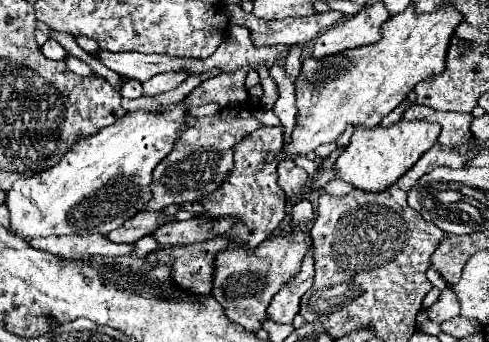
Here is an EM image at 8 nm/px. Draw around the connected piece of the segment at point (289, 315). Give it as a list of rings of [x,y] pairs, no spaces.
[[[308,251],[302,263],[302,271],[274,295],[268,307],[268,317],[274,323],[290,325],[294,315],[300,311],[300,297],[312,287],[312,279],[314,279],[314,257],[312,251]]]

